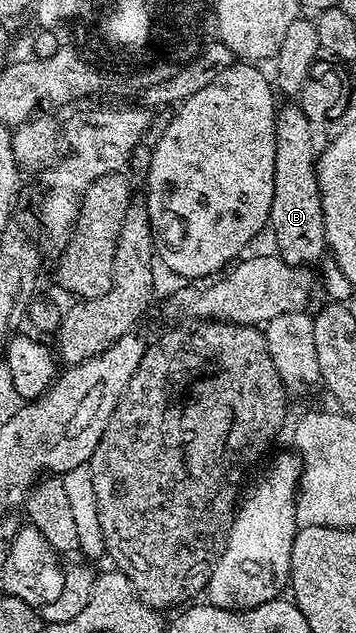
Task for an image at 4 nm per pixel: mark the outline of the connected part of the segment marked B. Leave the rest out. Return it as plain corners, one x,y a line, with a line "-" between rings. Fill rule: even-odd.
288,102
288,104
279,109
276,113
276,153
274,154
274,202
270,206
270,214
268,215
270,221
270,232
272,228
272,236
276,239
275,251
278,253
280,259
287,264
295,264
297,266
312,266
312,263
319,258
320,255
325,255
326,241
324,238
324,215
322,214
322,198
320,197
320,187
318,186
318,178
316,177
316,161
318,159
317,149
312,149
312,132
314,126
306,118
306,114
302,114
299,103

